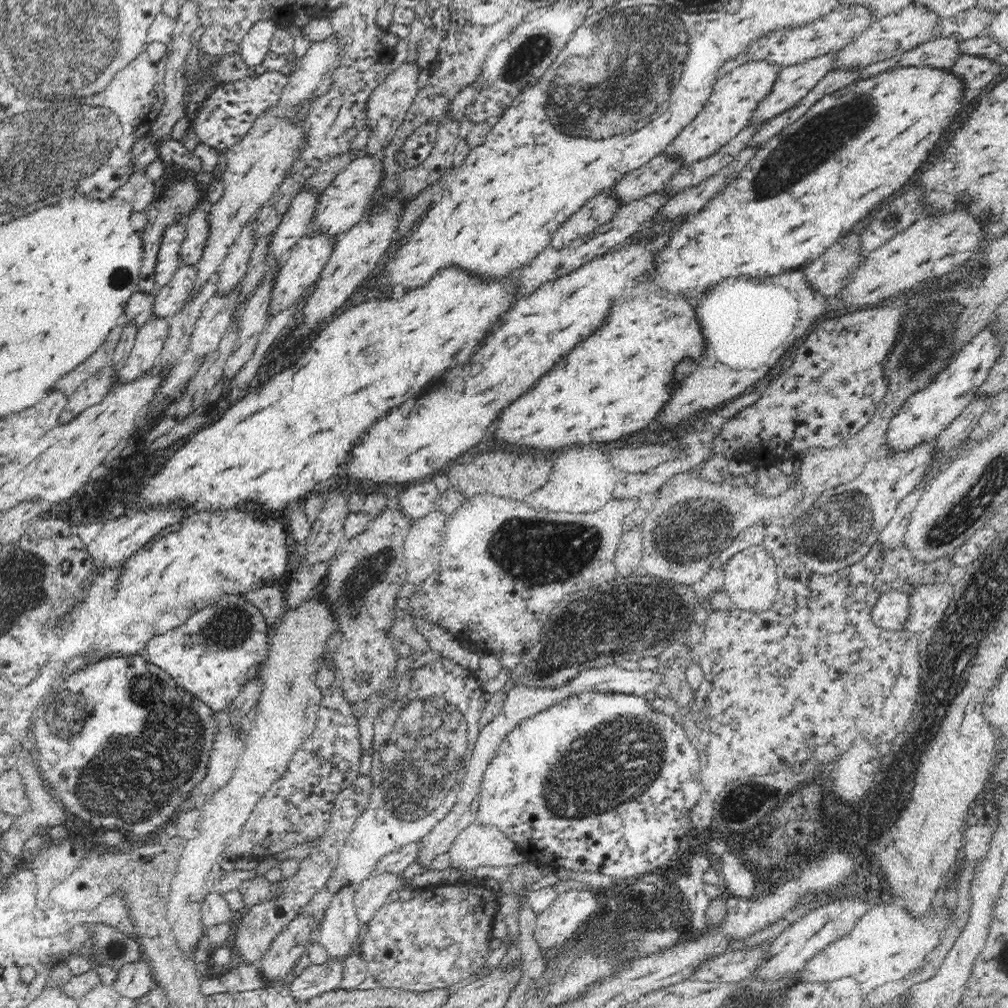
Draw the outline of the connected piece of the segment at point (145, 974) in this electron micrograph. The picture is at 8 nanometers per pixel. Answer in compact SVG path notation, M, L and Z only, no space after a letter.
M145 958L125 964L116 972L117 978L113 986L120 996L140 999L157 986L151 976L150 962Z

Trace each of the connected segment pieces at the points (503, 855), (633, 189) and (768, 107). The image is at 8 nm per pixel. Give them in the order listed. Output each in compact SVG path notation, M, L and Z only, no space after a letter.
M468 826L450 846L452 870L464 868L474 870L478 866L507 866L510 869L523 871L525 860L522 851L514 841L494 826L490 832L478 834L476 826Z
M664 154L652 158L638 170L628 172L608 194L616 196L620 204L628 204L648 194L658 193L667 189L669 178L682 168L682 161Z
M827 53L804 64L782 68L772 86L772 92L758 103L749 124L763 124L790 110L799 100L805 98L832 71L836 60L834 54L836 53Z

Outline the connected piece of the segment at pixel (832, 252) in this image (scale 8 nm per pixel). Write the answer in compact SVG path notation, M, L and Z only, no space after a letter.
M856 234L842 238L840 242L832 244L816 262L812 262L812 264L808 264L808 266L804 268L806 280L812 284L812 288L814 288L816 292L820 292L820 294L824 294L824 296L834 294L834 298L836 298L836 292L840 292L840 288L844 286L846 278L848 278L853 271L852 268L855 268L860 260L864 260L865 255L860 254L861 250L858 246L858 240L860 240L860 238L858 238Z

